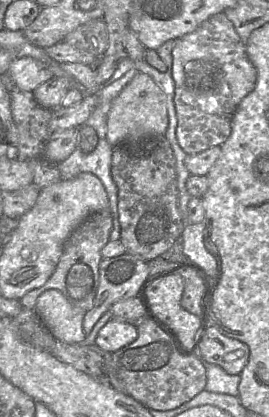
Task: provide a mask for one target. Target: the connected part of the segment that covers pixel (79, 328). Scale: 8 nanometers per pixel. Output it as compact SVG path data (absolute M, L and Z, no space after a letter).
M50 289L42 293L34 310L56 340L77 344L87 337L83 331L86 311L72 306L60 291Z

